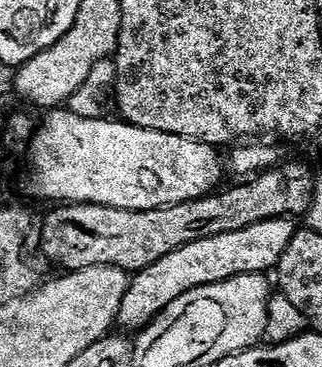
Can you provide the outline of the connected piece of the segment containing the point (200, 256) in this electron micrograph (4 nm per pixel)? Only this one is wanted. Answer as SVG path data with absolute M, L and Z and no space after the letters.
M293 219L265 220L232 234L216 234L216 238L188 242L188 246L180 250L164 254L160 262L152 262L152 266L133 273L128 294L124 294L124 302L120 306L117 327L133 330L147 328L164 309L176 302L176 298L188 294L194 288L212 286L237 276L273 273L280 258L284 258L284 250L288 250L288 242L292 242L295 231Z

